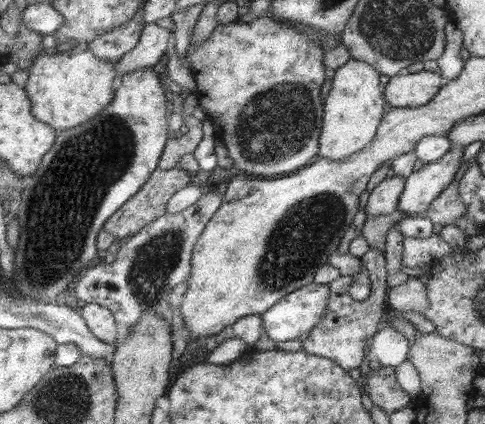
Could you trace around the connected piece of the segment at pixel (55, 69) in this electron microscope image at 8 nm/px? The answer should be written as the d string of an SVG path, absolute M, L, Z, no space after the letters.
M87 46L64 47L51 54L42 55L28 68L28 72L29 77L25 89L27 97L31 100L31 113L40 122L51 126L58 132L74 129L99 116L115 98L115 89L118 83L115 75L115 64L103 58L96 58Z

